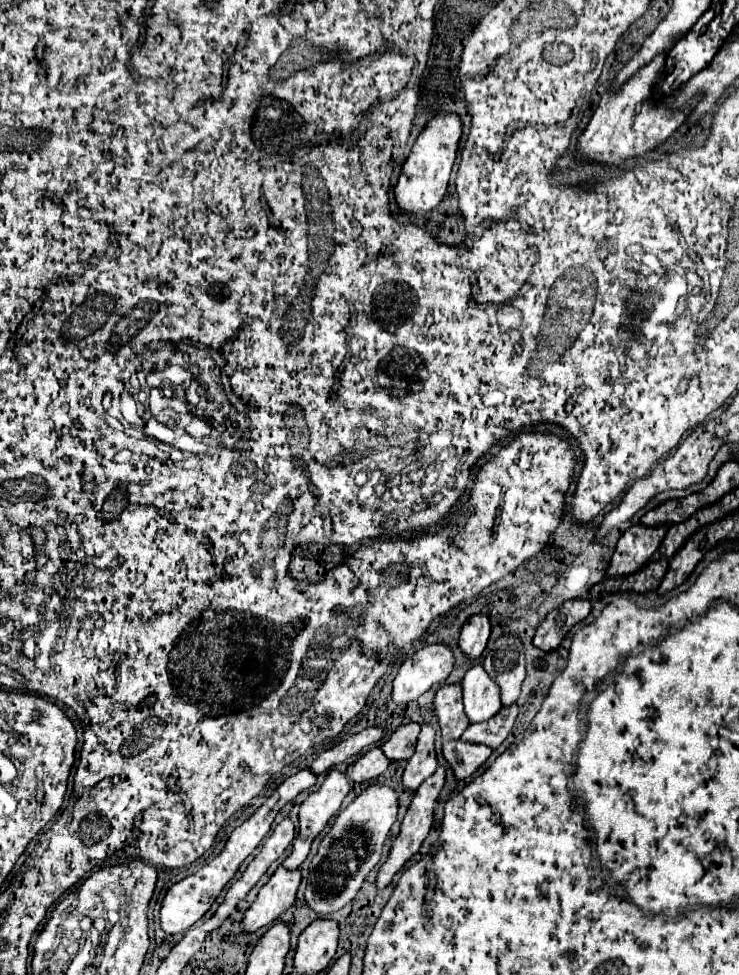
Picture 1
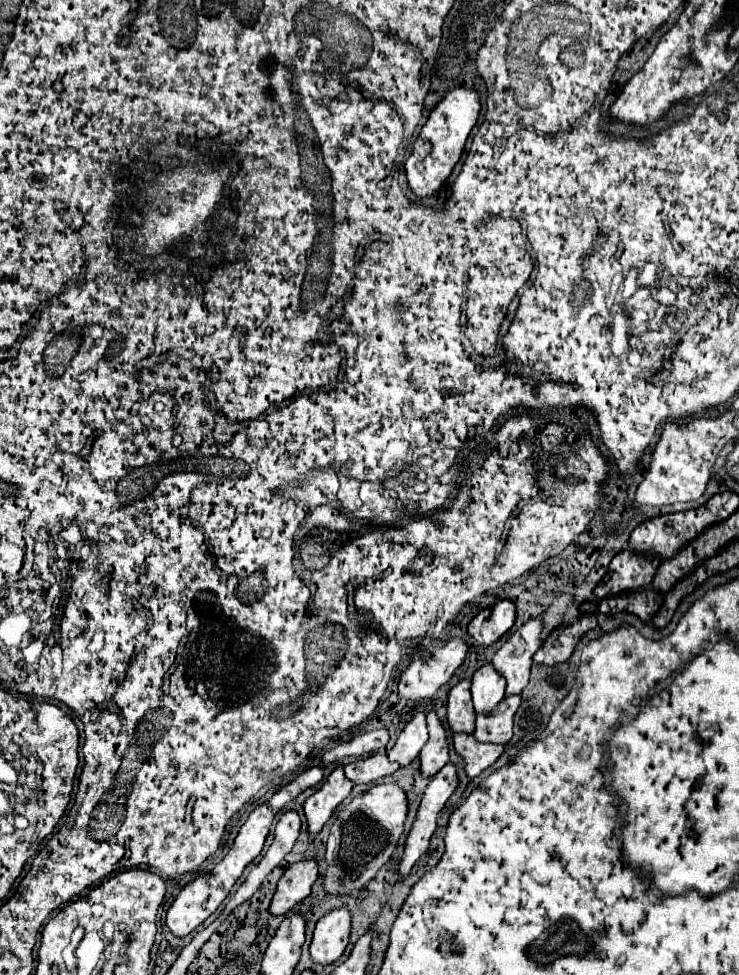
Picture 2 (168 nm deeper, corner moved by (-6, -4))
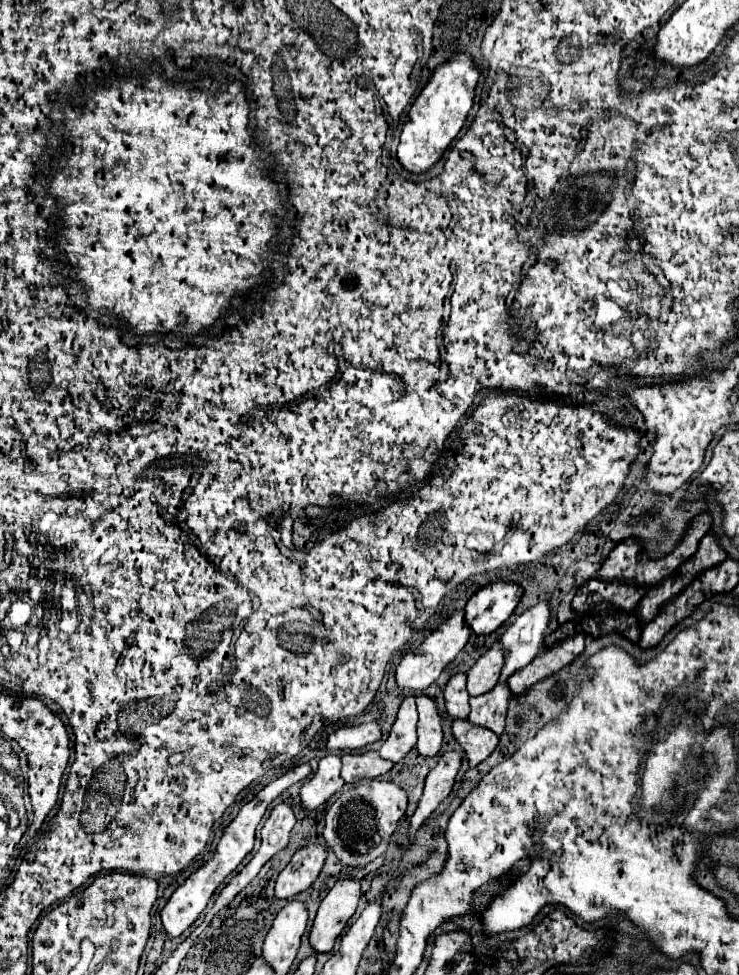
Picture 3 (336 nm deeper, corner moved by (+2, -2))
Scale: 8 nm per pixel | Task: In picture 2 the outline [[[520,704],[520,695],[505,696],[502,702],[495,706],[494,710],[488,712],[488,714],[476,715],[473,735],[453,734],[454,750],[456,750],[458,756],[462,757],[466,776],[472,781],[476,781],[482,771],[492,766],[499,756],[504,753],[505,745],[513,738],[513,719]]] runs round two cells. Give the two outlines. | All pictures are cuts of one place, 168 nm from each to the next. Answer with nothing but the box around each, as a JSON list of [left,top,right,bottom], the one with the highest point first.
[[474,696,521,746],[453,734,505,781]]

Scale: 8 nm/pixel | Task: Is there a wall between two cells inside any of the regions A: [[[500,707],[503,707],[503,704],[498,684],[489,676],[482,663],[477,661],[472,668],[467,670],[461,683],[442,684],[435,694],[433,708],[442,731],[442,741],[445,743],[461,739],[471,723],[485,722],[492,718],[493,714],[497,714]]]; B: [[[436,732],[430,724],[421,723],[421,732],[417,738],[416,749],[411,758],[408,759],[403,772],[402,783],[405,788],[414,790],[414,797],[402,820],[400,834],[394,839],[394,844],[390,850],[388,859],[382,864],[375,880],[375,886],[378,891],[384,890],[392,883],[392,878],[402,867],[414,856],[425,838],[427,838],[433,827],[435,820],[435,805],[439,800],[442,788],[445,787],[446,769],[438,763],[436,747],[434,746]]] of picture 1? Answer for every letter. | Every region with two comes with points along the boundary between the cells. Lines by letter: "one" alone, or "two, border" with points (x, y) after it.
A: two, border (461, 683), (463, 708), (470, 723)
B: two, border (439, 765), (427, 778), (415, 791)

